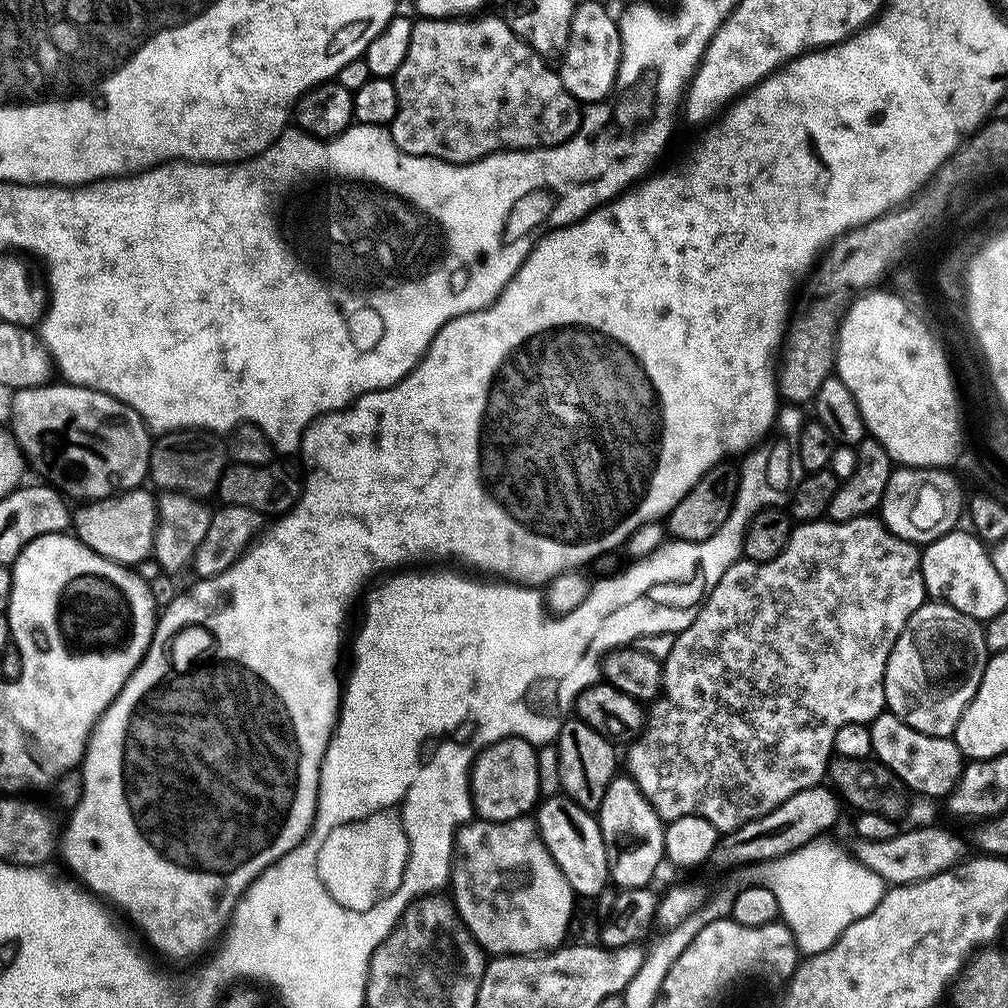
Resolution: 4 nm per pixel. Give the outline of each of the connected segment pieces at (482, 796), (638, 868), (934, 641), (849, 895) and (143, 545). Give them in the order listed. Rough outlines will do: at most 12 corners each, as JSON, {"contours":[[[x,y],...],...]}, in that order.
{"contours":[[[508,736],[470,769],[479,819],[513,820],[537,807],[534,745]],[[627,774],[598,809],[617,889],[646,888],[665,821]],[[926,602],[884,671],[884,703],[951,737],[982,682],[981,621]],[[817,838],[755,865],[804,954],[829,948],[886,885]],[[141,486],[79,505],[76,539],[116,564],[153,555],[155,495]]]}

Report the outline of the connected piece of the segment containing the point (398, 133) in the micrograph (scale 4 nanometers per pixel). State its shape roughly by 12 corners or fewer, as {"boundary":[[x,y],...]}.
{"boundary":[[496,16],[413,23],[392,141],[472,164],[580,128]]}

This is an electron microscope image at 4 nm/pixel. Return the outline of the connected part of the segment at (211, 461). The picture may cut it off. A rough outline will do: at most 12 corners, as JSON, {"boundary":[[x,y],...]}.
{"boundary":[[204,430],[155,437],[157,489],[208,498],[220,487],[226,444]]}

